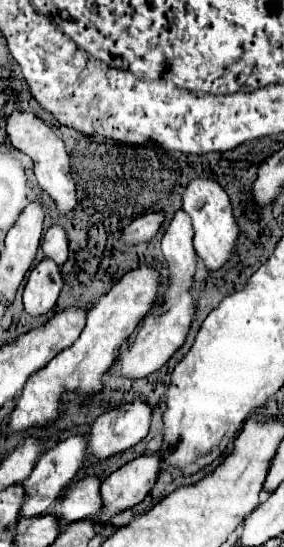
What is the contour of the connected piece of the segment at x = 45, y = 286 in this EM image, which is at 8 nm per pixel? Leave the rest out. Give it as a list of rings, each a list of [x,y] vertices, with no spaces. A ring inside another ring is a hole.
[[[41,260],[29,274],[25,290],[23,290],[23,304],[25,312],[31,316],[47,314],[63,288],[63,278],[59,274],[57,264],[51,260]]]

